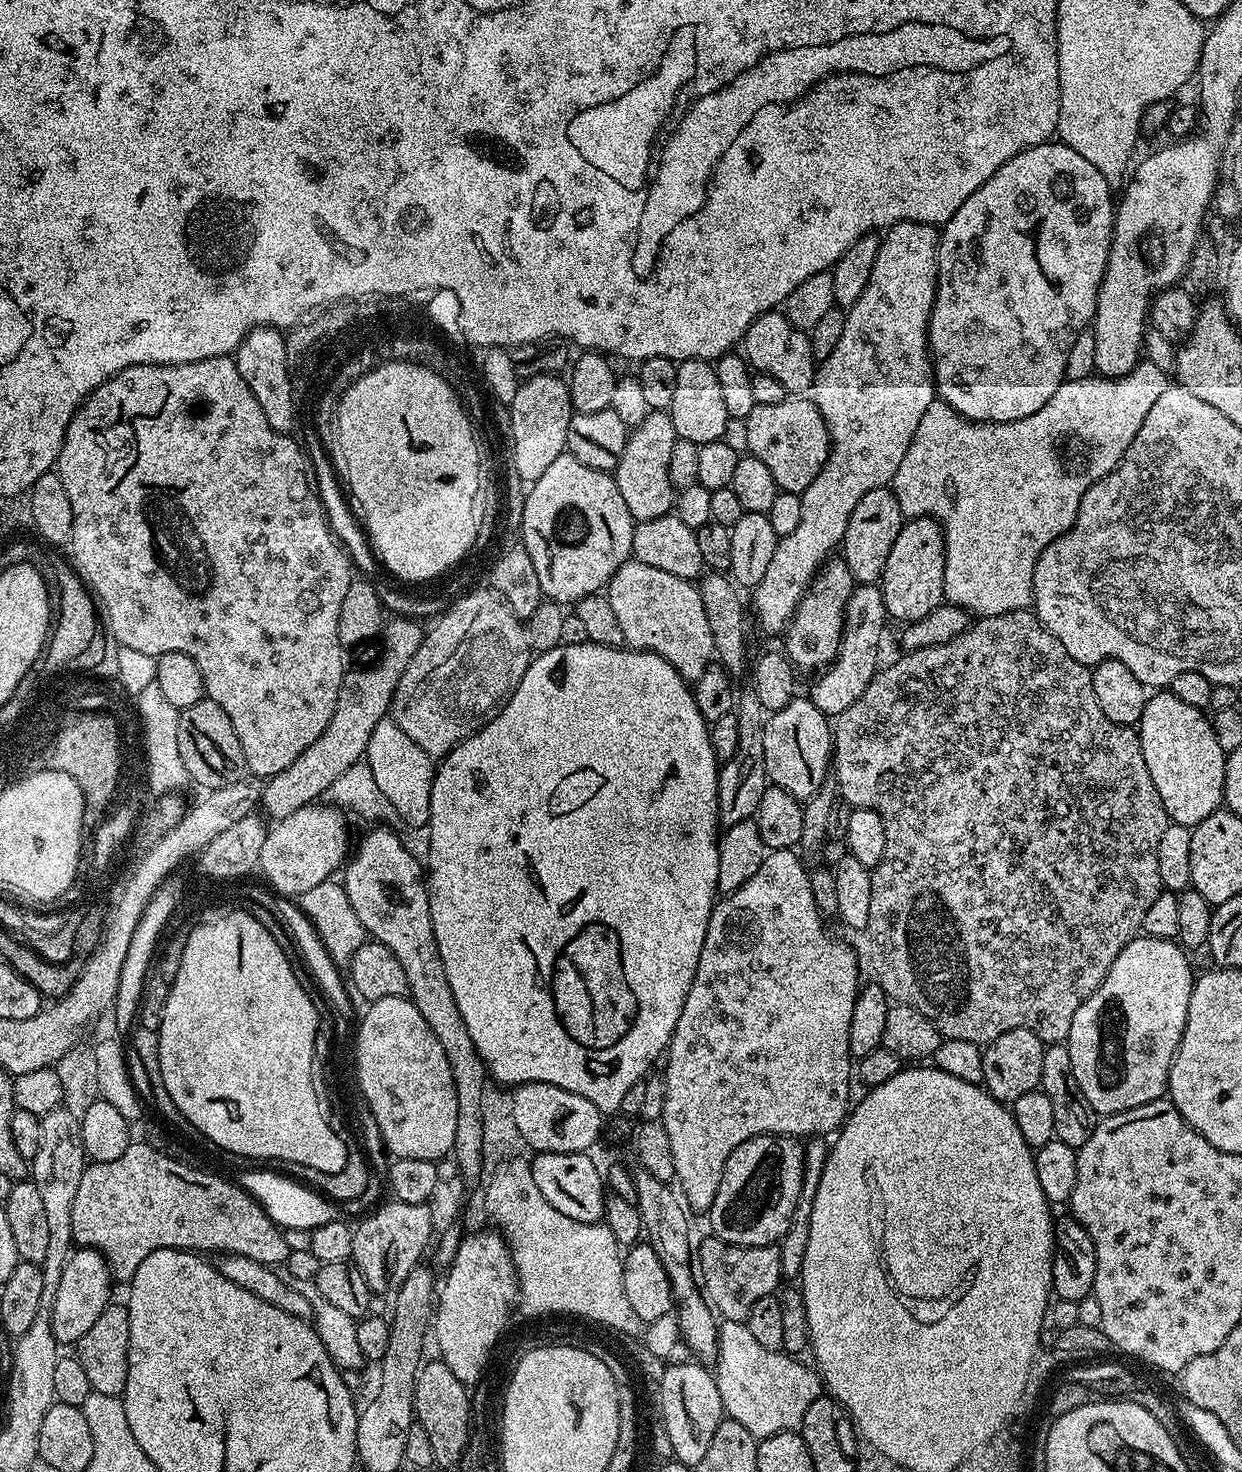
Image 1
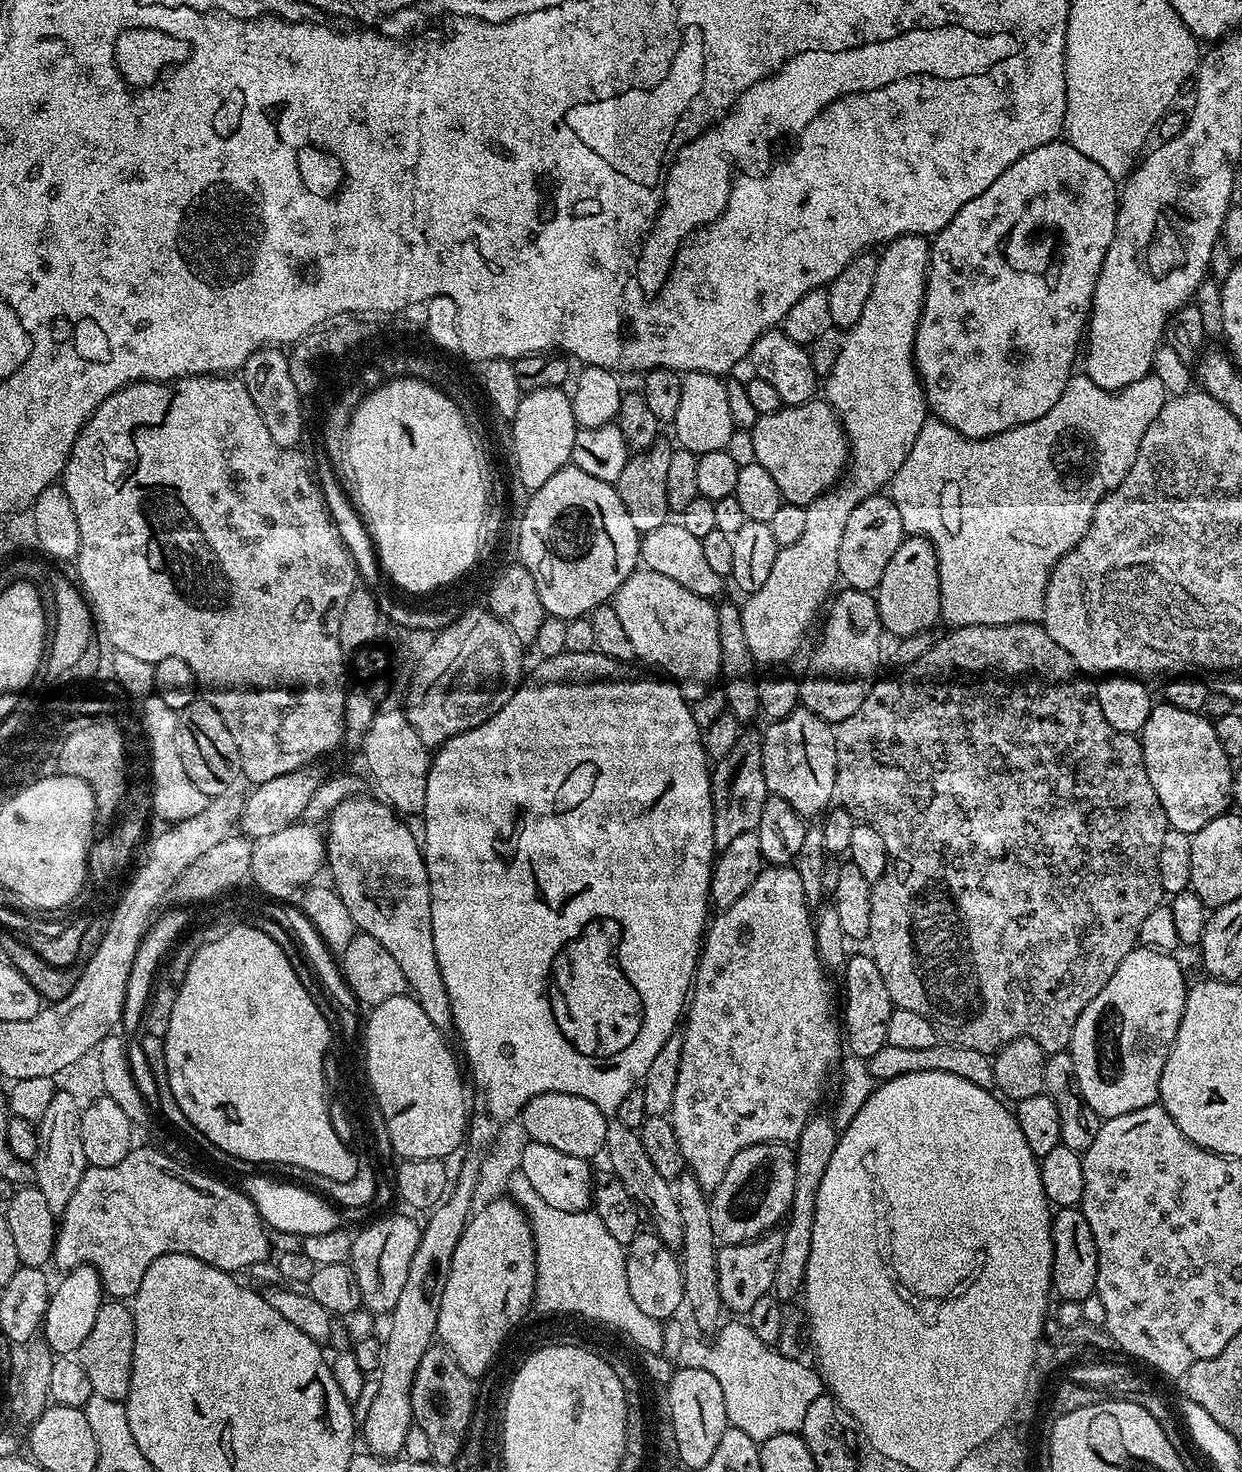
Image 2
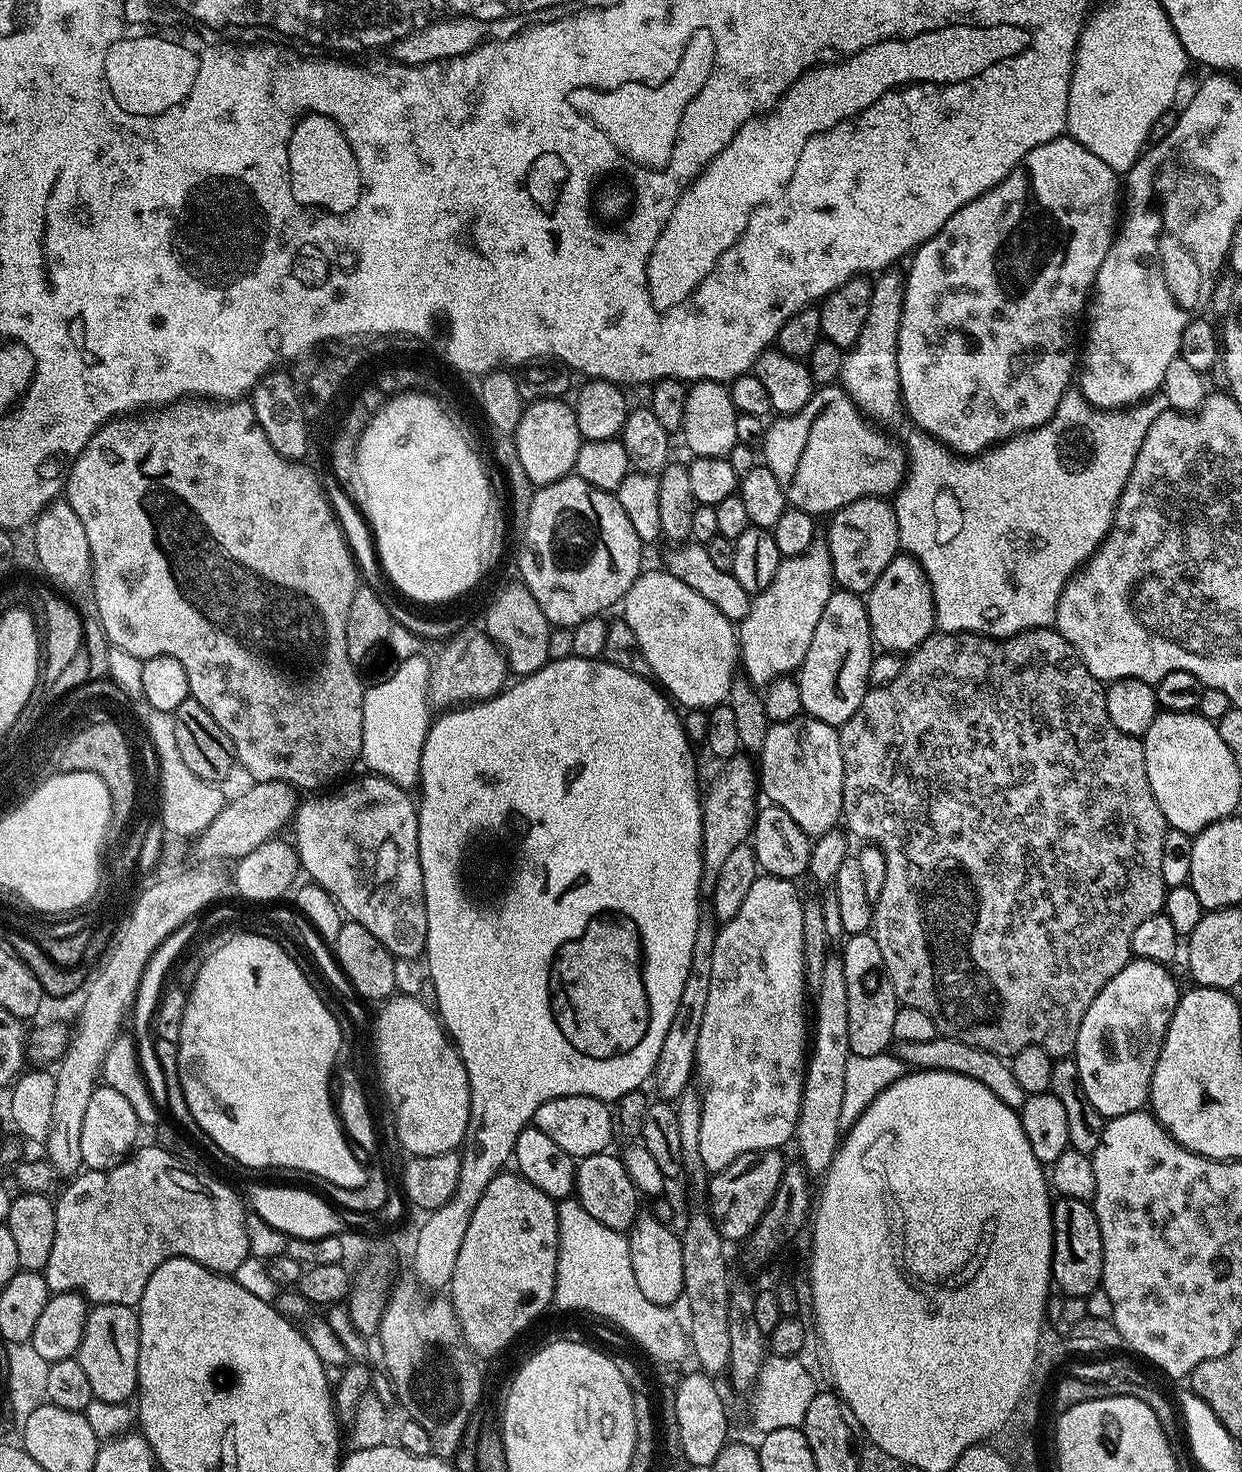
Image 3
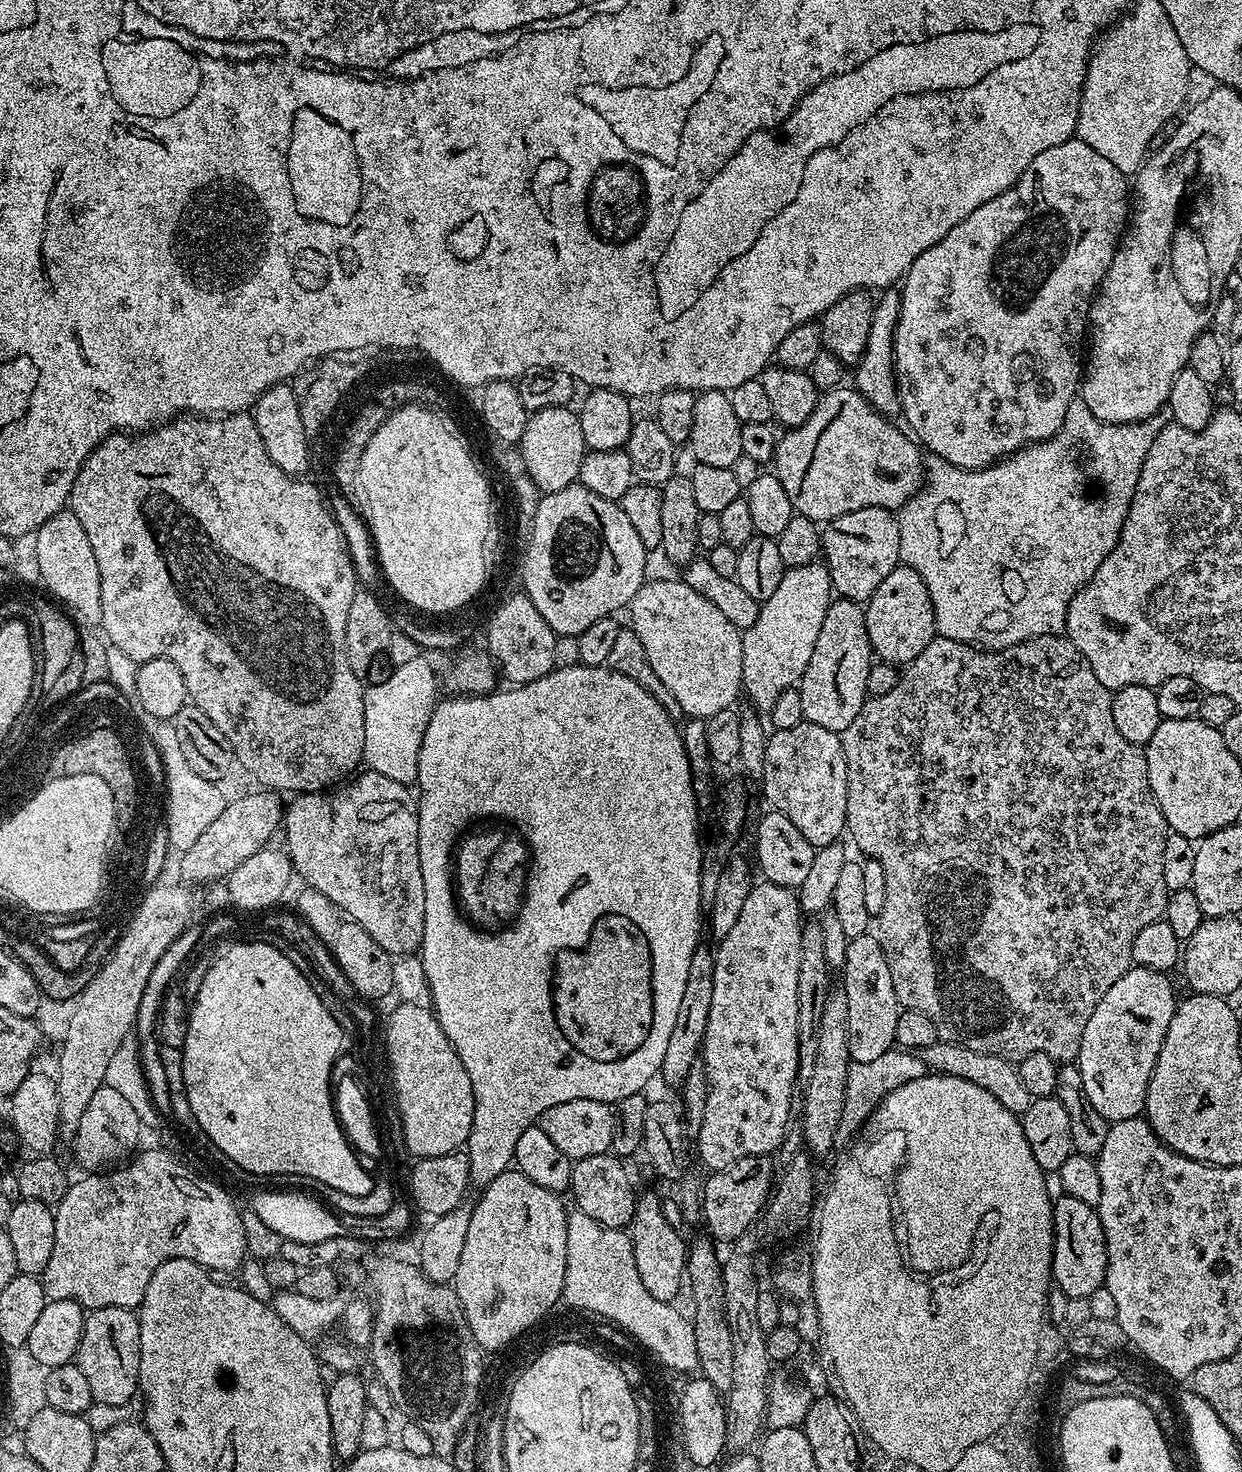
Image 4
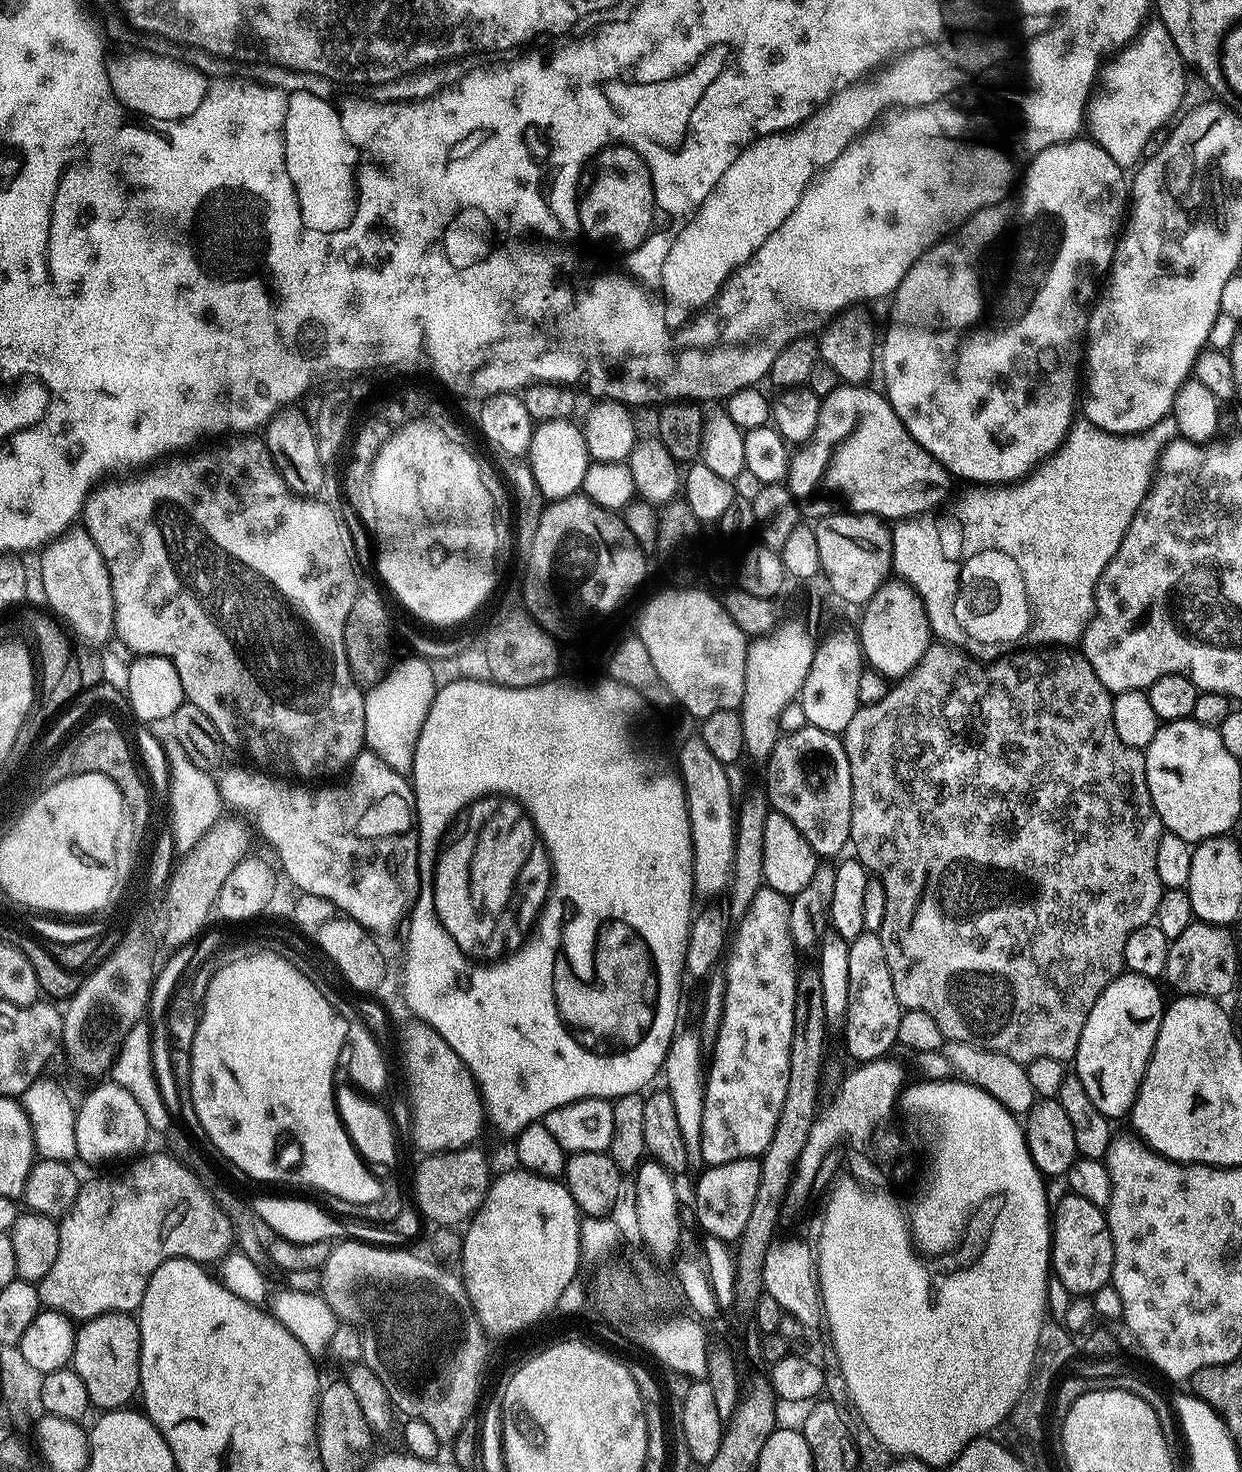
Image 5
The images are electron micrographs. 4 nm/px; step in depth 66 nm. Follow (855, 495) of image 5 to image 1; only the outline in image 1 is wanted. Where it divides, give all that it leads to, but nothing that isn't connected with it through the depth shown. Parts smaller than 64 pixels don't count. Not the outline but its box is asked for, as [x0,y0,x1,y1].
[743,398,828,493]

